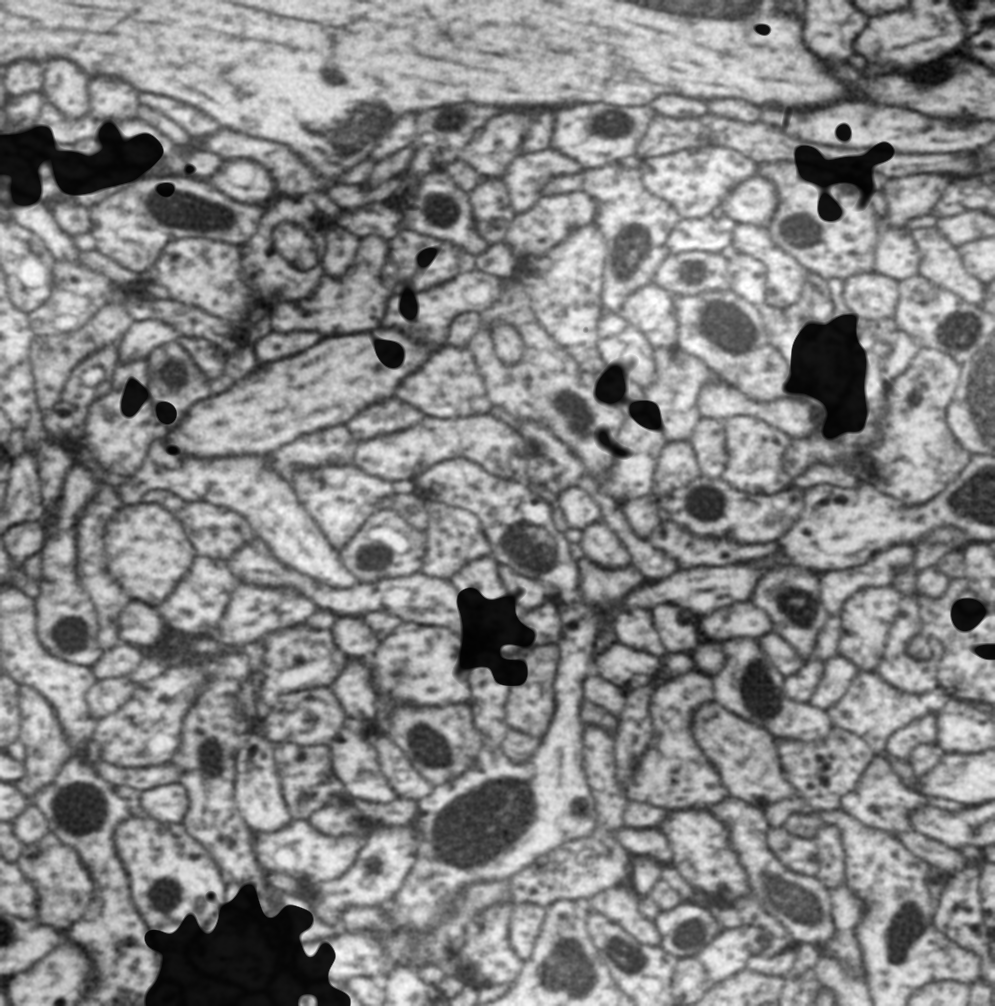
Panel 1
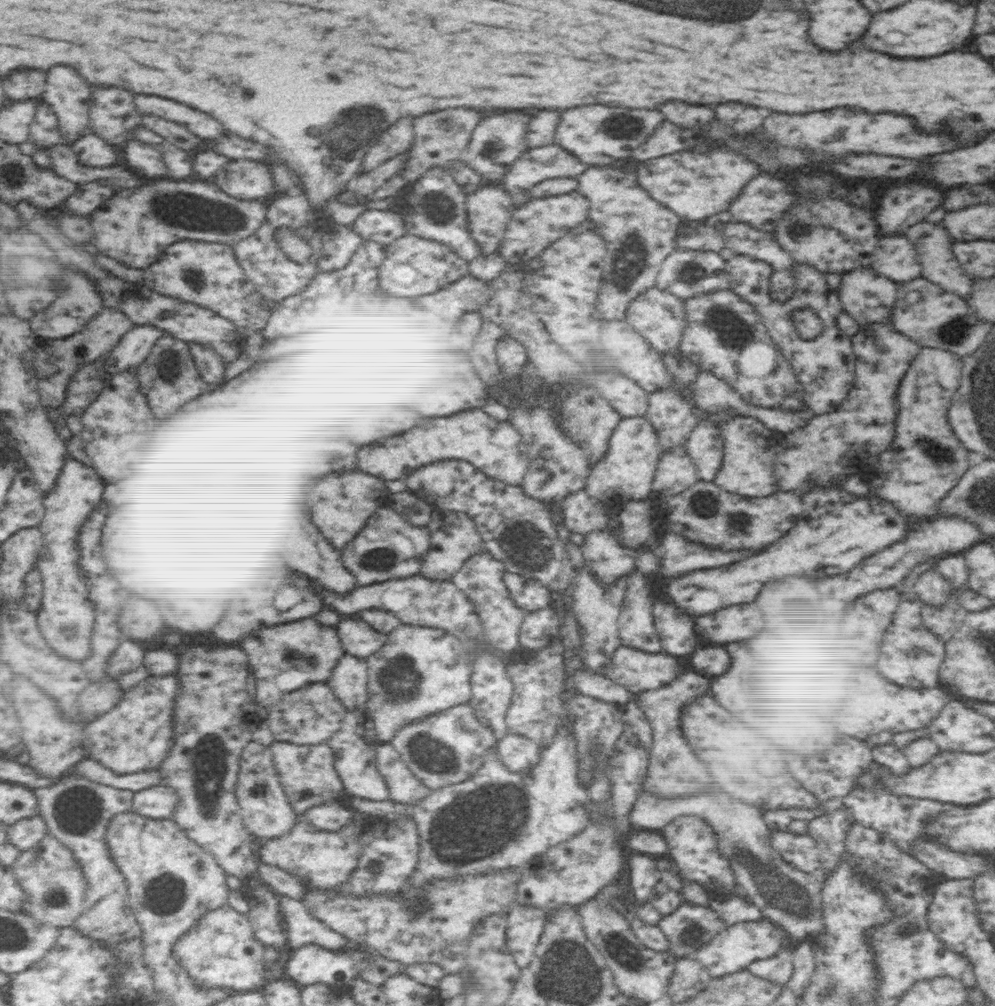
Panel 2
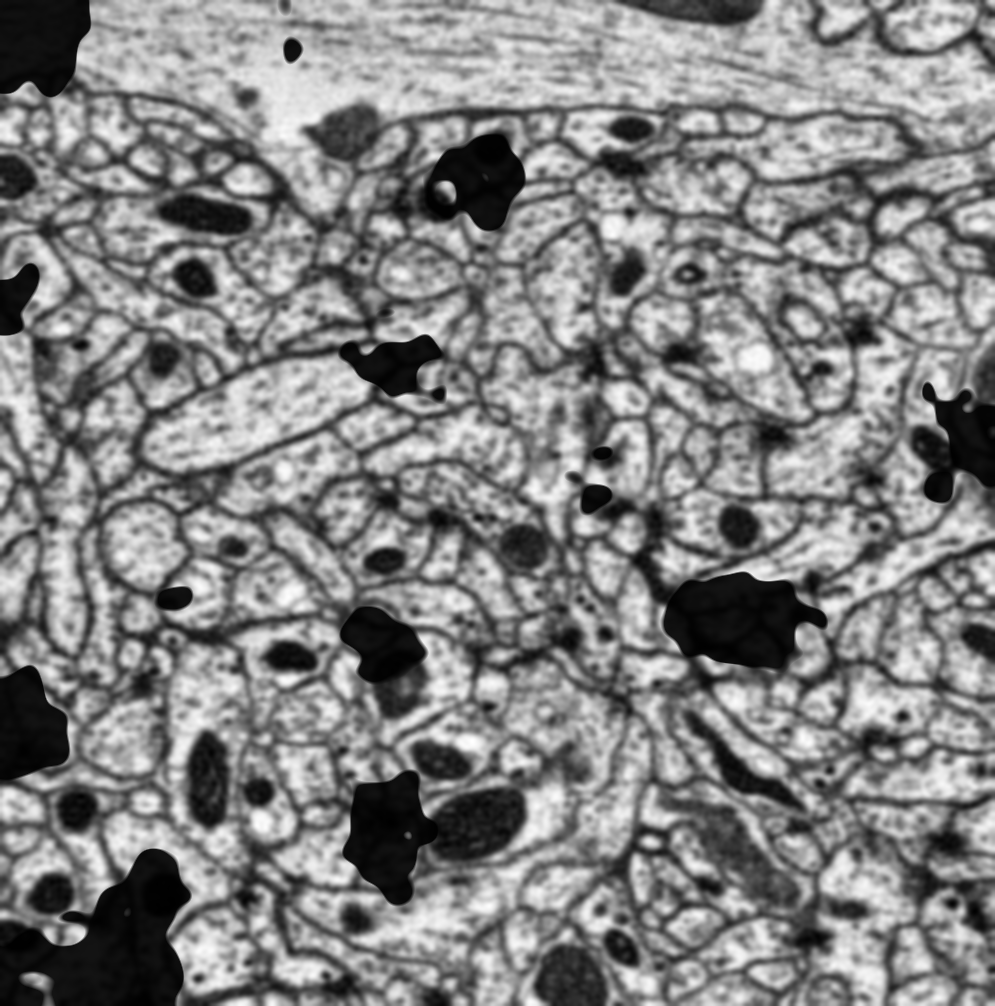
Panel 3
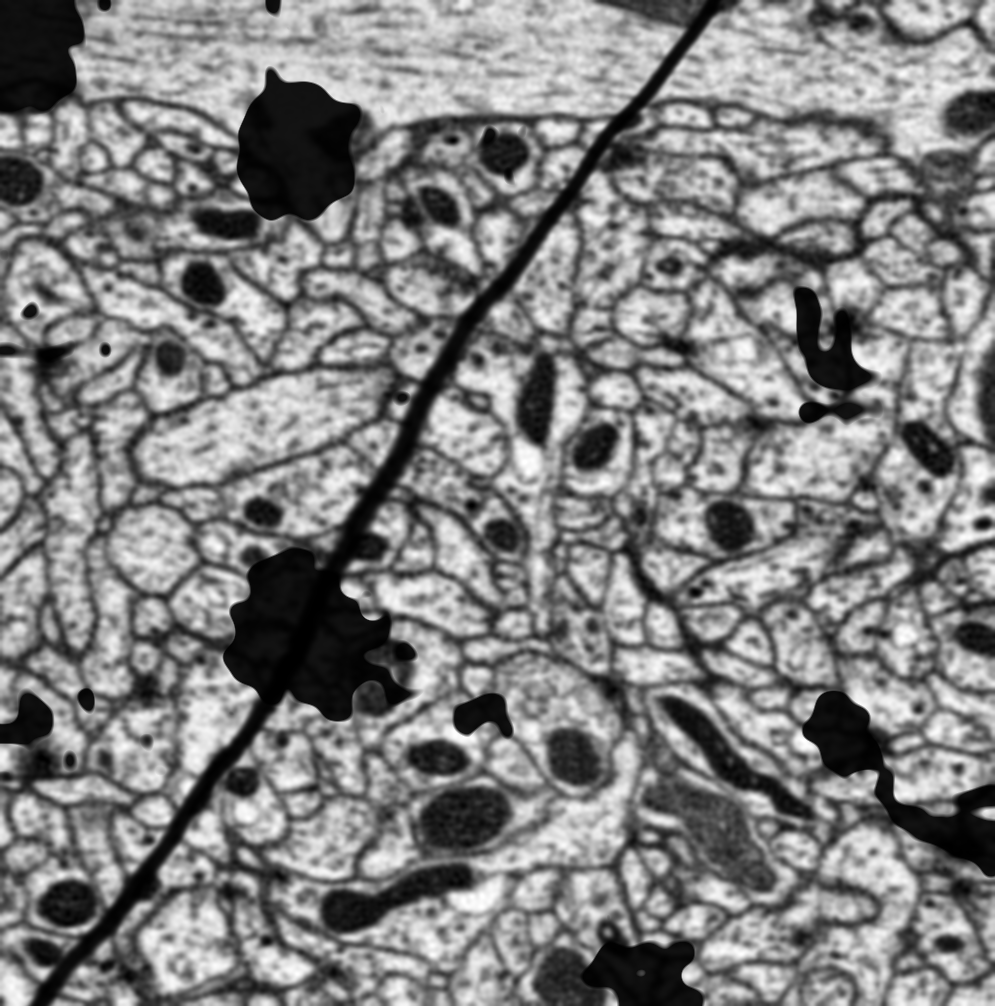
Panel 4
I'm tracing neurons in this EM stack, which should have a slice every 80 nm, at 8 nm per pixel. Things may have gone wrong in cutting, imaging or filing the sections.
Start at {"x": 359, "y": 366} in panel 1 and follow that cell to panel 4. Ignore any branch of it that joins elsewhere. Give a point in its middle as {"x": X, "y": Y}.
{"x": 223, "y": 438}

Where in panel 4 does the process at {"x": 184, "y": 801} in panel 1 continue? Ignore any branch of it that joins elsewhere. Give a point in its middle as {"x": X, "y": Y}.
{"x": 154, "y": 811}

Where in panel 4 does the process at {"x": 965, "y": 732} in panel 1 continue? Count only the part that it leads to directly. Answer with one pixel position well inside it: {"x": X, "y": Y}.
{"x": 945, "y": 729}

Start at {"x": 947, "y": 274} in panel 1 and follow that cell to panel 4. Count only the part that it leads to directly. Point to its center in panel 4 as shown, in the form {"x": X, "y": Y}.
{"x": 914, "y": 231}

